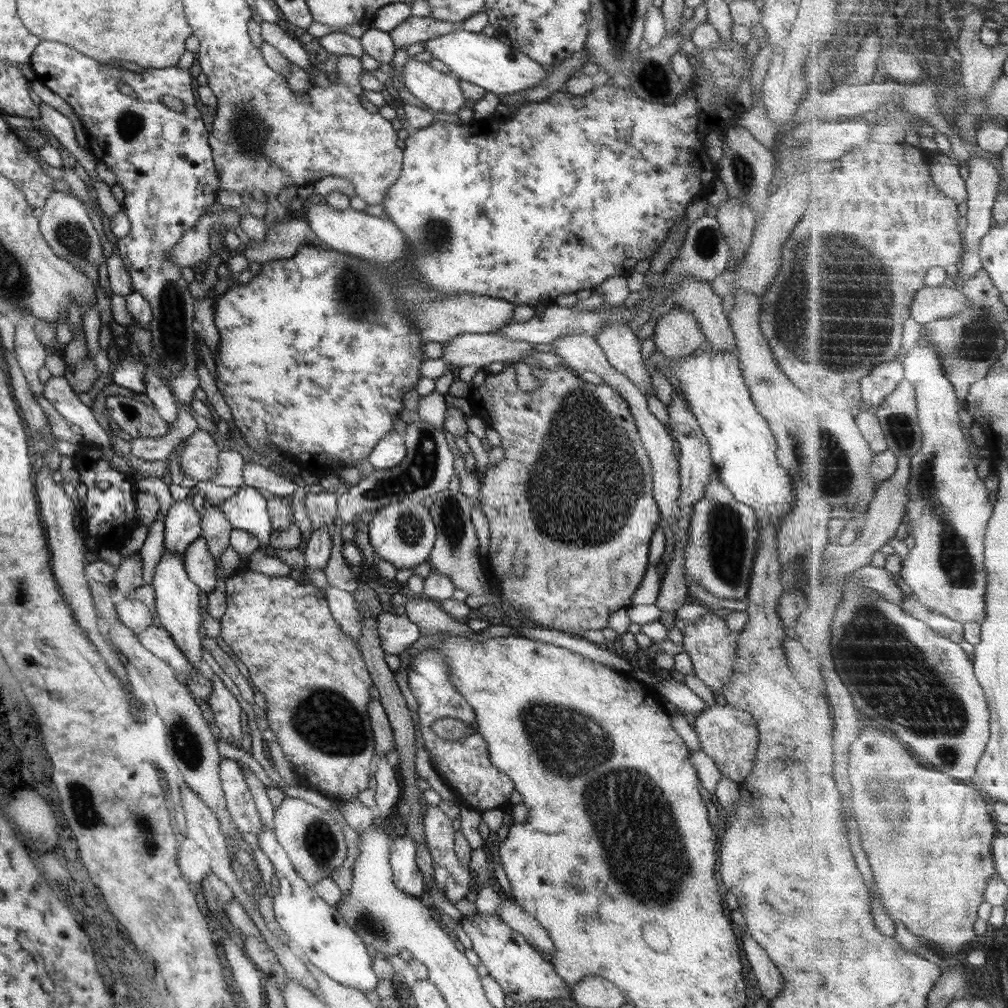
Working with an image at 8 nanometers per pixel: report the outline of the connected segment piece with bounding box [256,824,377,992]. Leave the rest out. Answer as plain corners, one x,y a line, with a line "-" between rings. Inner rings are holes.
262,824
261,832
256,838
259,849
271,862
274,878
277,878
277,888
273,889
271,899
272,911
288,940
295,942
301,948
302,954
309,958
309,962
331,980
361,992
373,991
377,978
363,940
347,926
336,906
325,904
312,885
299,878
283,848
276,842
274,833
269,832
267,826

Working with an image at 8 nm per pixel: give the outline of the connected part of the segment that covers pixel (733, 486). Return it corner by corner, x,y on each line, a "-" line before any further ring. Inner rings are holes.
707,347
701,354
685,356
681,360
667,362
665,356
653,353
649,356
645,367
653,367
664,375
672,384
673,390
682,392
685,399
687,411
691,413
697,426
701,429
702,435
708,442
711,462
714,471
719,476
719,481
723,487
731,493
731,496
741,504
746,504
756,513
765,514
775,526
779,526
780,520
790,513
790,508
795,503
791,493
791,481
785,470
776,461
776,442
770,433
769,427
763,417
755,411
755,406
751,403
750,394
745,385
737,357
729,352
715,352
713,348

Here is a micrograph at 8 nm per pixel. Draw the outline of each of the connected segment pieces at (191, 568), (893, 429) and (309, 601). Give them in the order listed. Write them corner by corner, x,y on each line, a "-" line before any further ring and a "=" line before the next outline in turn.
199,536
193,540
181,559
188,579
198,590
206,594
213,590
217,584
216,566
203,537
=
908,379
903,380
874,412
877,412
886,433
888,449
898,457
913,458
922,447
923,440
915,385
=
242,570
240,573
233,574
231,577
227,577
224,581
226,609
223,616
220,618
220,638
229,648
231,648
232,654
235,654
237,658
245,665
249,673
248,682
252,685
253,690
261,692
265,699
265,711
266,722
268,728
273,732
275,740
281,747
284,753
285,760
288,760
294,771
307,782
311,784
308,788
318,791
329,798
338,796
343,800
353,800
356,798
356,794
359,794
361,790
367,788
367,781
369,780
369,774
371,774
373,767
371,766
371,756
374,753
374,738
372,730
370,729
370,720
367,716
366,704
369,702
369,693
367,689
372,685
370,674
360,657
360,651
355,645
355,640
351,640
348,636
344,635
344,632
339,629
339,625
333,621
328,604
325,598
325,594
317,587
313,587
309,584
303,583
303,579
300,577
288,576
265,576
264,574
258,574
258,572
251,572
249,570

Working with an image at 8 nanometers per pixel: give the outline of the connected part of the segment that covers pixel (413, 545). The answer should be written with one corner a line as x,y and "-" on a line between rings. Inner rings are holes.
405,500
385,504
374,511
371,520
363,529
375,557
389,562
396,569
412,569
421,562
426,562
436,533
428,509
420,502

